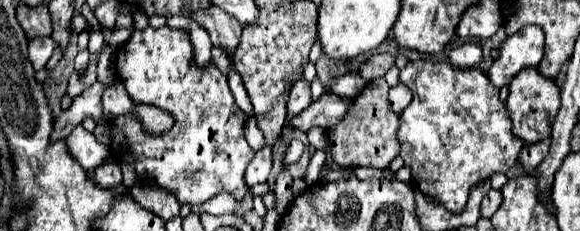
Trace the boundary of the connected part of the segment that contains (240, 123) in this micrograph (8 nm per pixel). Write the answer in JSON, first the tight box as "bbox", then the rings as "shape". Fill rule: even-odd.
{"bbox":[110,26,254,204],"shape":[[[146,26],[144,30],[136,30],[128,38],[128,42],[124,42],[124,46],[118,50],[114,70],[136,104],[150,104],[166,110],[168,114],[174,116],[174,126],[168,132],[154,136],[142,130],[142,124],[136,116],[132,114],[118,116],[118,120],[112,122],[110,142],[112,158],[118,162],[132,164],[140,180],[156,182],[158,186],[172,192],[180,204],[204,204],[220,192],[228,192],[236,200],[242,200],[244,194],[248,192],[248,186],[244,182],[244,170],[248,162],[254,158],[254,150],[248,146],[244,138],[248,116],[236,106],[234,96],[228,88],[228,80],[214,66],[214,62],[210,62],[206,68],[200,68],[196,64],[190,34],[186,30],[174,30],[170,26],[158,30]]]}

